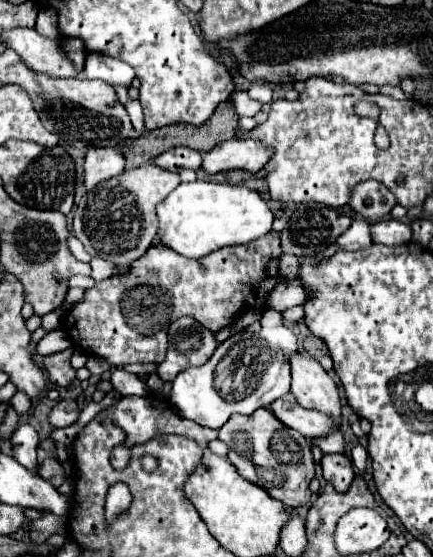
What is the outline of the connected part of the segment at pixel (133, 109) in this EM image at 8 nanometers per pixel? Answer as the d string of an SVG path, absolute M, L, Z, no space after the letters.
M125 95L121 103L125 105L125 109L127 109L127 113L129 113L129 119L131 119L133 127L135 127L137 131L143 133L143 111L141 111L139 101L137 101L137 99L129 99L129 97Z

